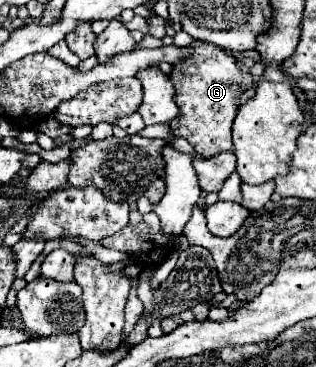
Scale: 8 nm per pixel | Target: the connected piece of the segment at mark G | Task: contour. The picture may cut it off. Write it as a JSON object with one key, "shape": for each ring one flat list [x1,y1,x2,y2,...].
{"shape":[[194,41,194,55,188,57,184,63,176,65,170,73,170,79,176,87,176,103,180,107,182,117,178,117,172,125,176,137,184,137,194,151,202,159,210,159,218,153,232,149,232,121,238,109,238,97,246,89,254,87,252,75,240,71,234,63,234,57,222,51,216,45,206,41]]}

